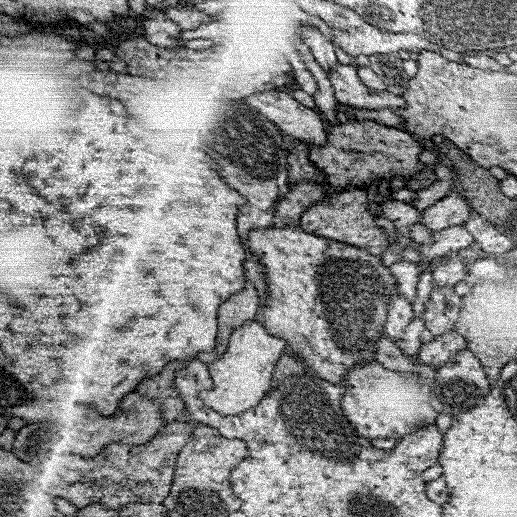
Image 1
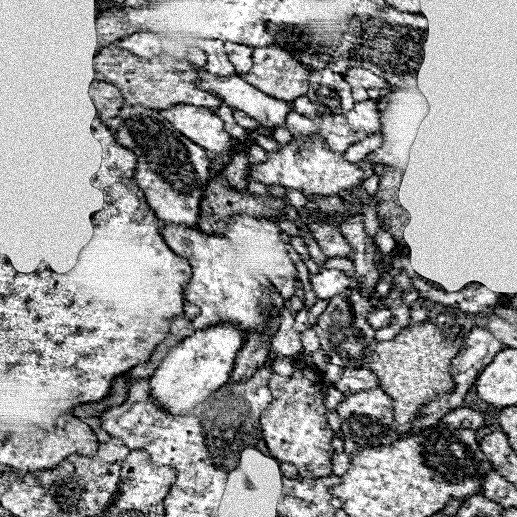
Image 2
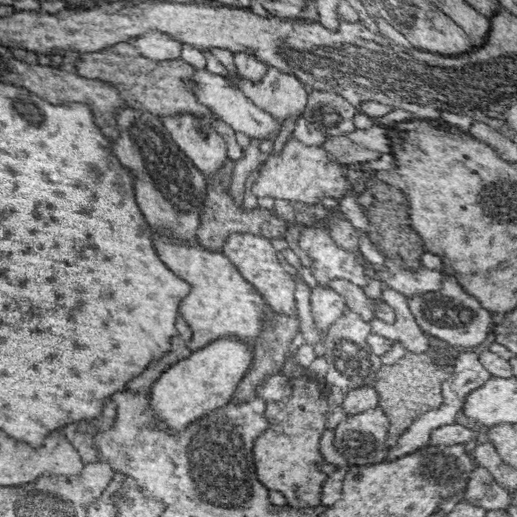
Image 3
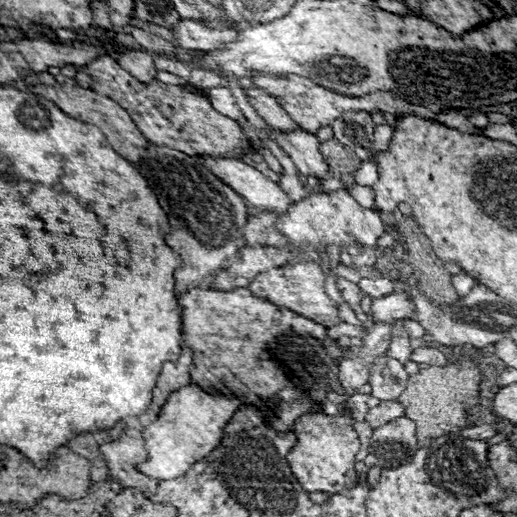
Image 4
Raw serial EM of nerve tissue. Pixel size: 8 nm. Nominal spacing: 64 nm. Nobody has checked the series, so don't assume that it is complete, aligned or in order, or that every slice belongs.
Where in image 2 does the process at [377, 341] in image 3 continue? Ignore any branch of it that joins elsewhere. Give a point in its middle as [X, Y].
[380, 318]

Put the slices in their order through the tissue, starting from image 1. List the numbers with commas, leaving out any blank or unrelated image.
1, 4, 2, 3

